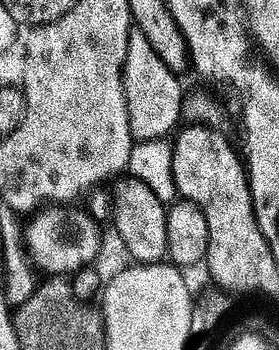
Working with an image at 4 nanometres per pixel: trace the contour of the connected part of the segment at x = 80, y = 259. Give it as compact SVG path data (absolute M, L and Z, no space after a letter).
M52 205L27 220L28 232L25 233L22 243L28 258L32 260L32 266L45 276L72 277L85 268L91 268L98 257L102 236L101 224L97 223L87 210L70 210L74 209Z

